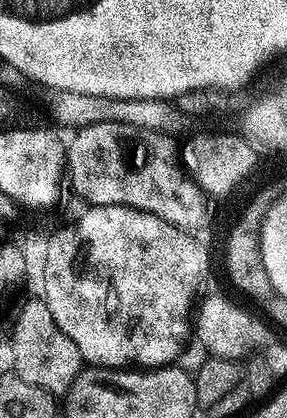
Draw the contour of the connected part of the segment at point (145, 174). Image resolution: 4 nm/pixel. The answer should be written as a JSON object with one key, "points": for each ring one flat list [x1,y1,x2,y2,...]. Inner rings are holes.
{"points":[[97,122,94,125,83,126,74,132,73,138,68,138,67,141,67,185,74,189,79,196,89,205,126,205,127,207,135,207,147,211,151,215,159,215,159,219,163,219,167,223,171,223,175,227,186,231,197,231,201,224,205,221,205,216,208,215,209,209,205,206,207,202,207,194,197,186,196,181,186,172,184,165,181,162,181,154,179,152,178,142,173,142,168,137,169,133,165,131,154,131,152,129,133,128,130,125,123,125,119,122]]}

